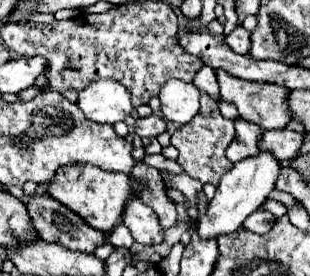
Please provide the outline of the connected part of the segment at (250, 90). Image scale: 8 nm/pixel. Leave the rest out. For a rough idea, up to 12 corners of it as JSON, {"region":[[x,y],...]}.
{"region":[[216,71],[220,93],[262,129],[290,121],[288,89]]}

